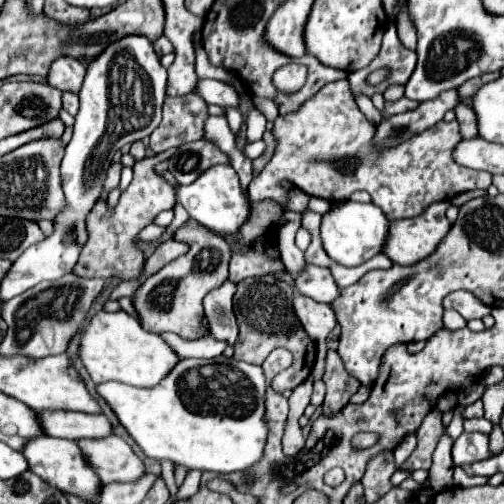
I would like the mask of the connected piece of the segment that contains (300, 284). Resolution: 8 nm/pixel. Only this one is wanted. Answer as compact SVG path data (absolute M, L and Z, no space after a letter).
M305 265L305 271L301 271L301 275L295 275L295 289L319 303L331 303L339 297L339 287L333 281L331 273L317 265Z

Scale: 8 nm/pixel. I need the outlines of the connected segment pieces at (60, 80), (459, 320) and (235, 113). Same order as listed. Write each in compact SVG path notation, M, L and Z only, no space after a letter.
M59 57L53 61L49 71L49 85L59 91L77 93L81 89L81 79L85 79L85 63L79 63L71 57Z
M445 309L445 313L443 313L443 325L447 329L459 329L459 327L465 327L467 321L459 313L455 313L453 309Z
M229 107L227 109L227 113L225 113L225 117L227 117L227 121L229 121L229 127L231 127L231 131L235 133L235 137L241 133L241 113L239 113L239 109L235 109L235 107Z

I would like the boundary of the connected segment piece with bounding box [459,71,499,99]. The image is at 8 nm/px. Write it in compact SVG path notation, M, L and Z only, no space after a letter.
M495 71L495 73L485 73L485 75L479 75L479 77L475 77L475 79L469 79L469 81L465 81L461 87L459 87L459 95L463 97L463 99L469 99L469 97L473 97L475 93L477 93L477 89L483 85L483 83L489 83L489 81L495 81L499 77L499 73Z

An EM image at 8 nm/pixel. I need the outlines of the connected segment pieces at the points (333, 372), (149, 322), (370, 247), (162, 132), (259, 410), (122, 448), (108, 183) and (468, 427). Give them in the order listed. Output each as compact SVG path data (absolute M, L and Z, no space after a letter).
M333 349L327 351L323 381L326 385L325 401L323 401L323 407L321 407L323 415L335 415L335 411L343 409L349 403L351 395L357 393L357 389L361 385L361 383L357 383L357 379L353 379L345 371L341 357Z
M193 219L177 229L177 241L187 243L189 251L181 257L181 271L177 271L177 275L171 275L171 287L157 287L157 291L139 291L133 297L133 303L141 315L141 325L147 331L173 331L183 339L197 339L203 337L203 331L199 331L199 319L203 313L201 301L213 287L219 287L229 277L227 265L231 257L231 247L223 237L219 239L217 233L199 227L199 223L195 223Z
M343 201L341 205L331 207L323 219L321 219L321 243L325 247L325 253L345 265L355 267L371 259L373 255L383 251L383 243L387 239L389 221L383 215L383 211L373 203L355 203L355 201Z
M197 93L167 97L163 105L163 121L151 133L149 149L153 153L163 153L181 143L201 139L207 115L207 103Z
M233 357L179 359L157 387L143 389L117 381L99 383L97 393L107 401L119 423L147 457L171 459L199 471L231 473L257 463L263 455L267 427L263 423L263 369Z
M117 435L105 439L75 441L89 467L107 485L113 481L137 481L143 475L143 463L133 449Z
M115 163L115 165L109 167L107 179L105 179L105 189L103 189L103 195L101 195L103 199L107 197L107 193L109 193L113 187L119 185L119 173L121 173L121 163Z
M465 419L463 421L463 429L465 431L479 431L479 433L491 433L493 429L493 423L487 421L487 419Z

